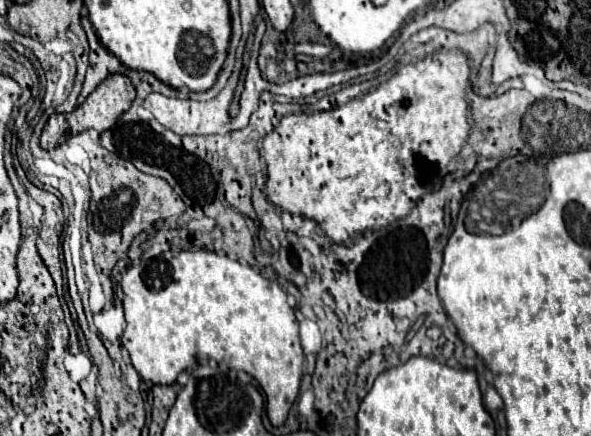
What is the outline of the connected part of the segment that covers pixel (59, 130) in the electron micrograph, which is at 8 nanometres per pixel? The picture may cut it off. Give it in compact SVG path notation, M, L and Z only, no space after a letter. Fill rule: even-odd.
M53 113L40 136L40 146L45 150L50 150L66 141L70 136L69 128L66 121L65 114ZM59 137L59 138L58 138ZM57 141L57 142L56 142Z

